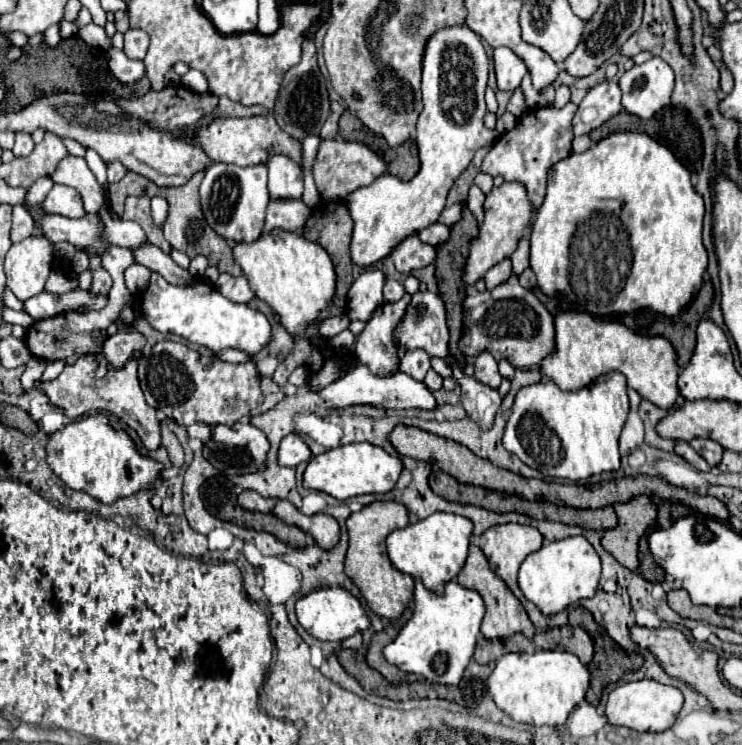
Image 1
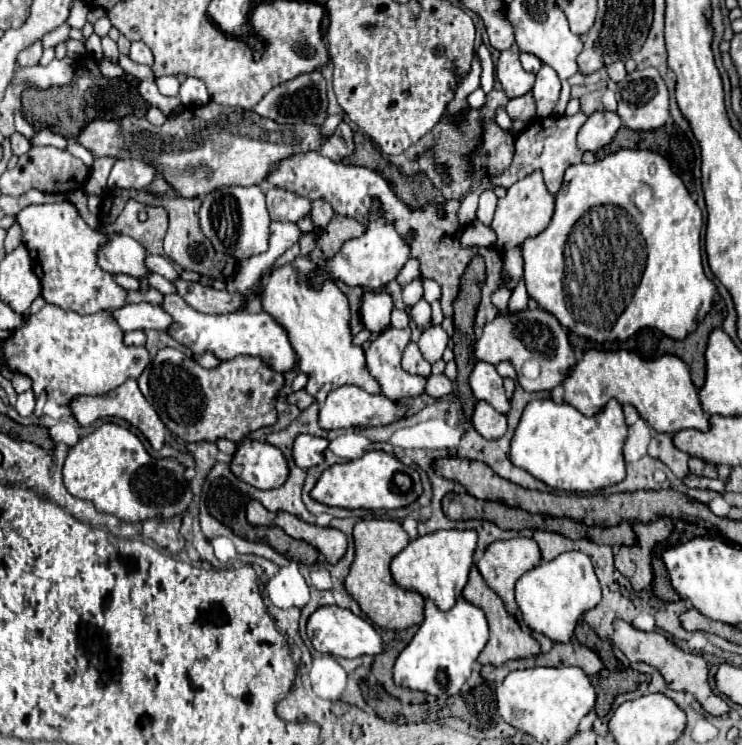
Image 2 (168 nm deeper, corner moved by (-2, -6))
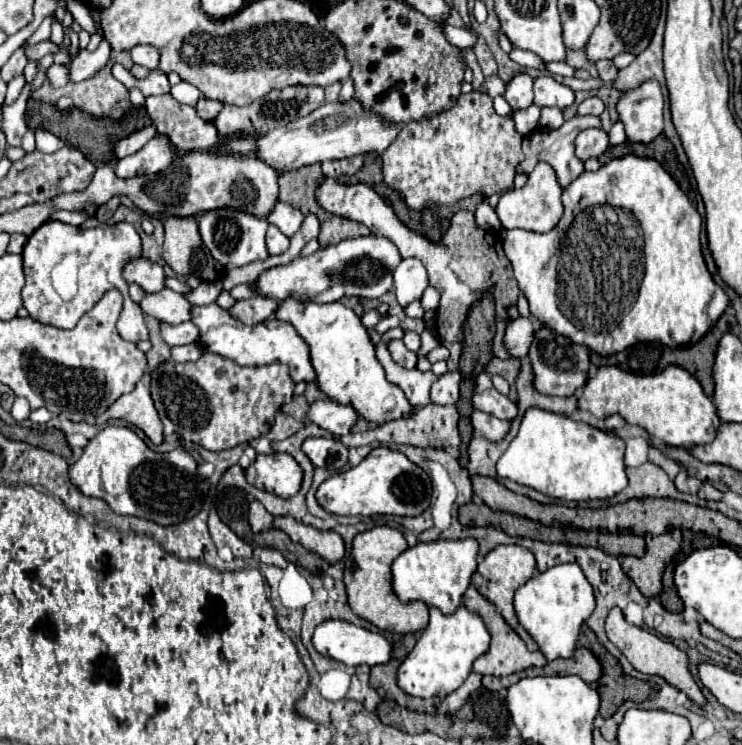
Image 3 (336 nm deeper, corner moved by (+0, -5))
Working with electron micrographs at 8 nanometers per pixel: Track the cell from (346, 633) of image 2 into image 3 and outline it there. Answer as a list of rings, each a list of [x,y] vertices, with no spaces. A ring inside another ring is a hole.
[[[326,620],[322,622],[316,632],[314,632],[314,648],[322,654],[322,656],[328,656],[328,658],[334,658],[346,666],[376,666],[376,664],[386,664],[392,656],[392,646],[390,642],[378,634],[378,632],[370,632],[366,628],[358,628],[350,622],[344,622],[344,620]]]

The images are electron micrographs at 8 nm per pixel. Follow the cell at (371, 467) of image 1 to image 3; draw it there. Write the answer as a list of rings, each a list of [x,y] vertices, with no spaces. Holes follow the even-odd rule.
[[[386,446],[374,448],[358,466],[328,478],[316,492],[318,504],[330,514],[344,516],[420,516],[430,506],[432,484],[430,476],[410,462],[402,452]]]

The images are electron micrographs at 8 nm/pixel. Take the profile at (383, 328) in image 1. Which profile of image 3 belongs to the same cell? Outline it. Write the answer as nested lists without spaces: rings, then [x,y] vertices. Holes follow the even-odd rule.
[[[386,344],[376,346],[376,358],[378,358],[380,364],[384,366],[388,382],[400,386],[412,406],[420,408],[420,406],[428,406],[428,404],[430,404],[430,386],[436,382],[436,378],[438,378],[436,374],[420,372],[418,368],[408,370],[408,368],[404,368],[404,366],[398,366],[398,364],[390,358],[390,352],[388,352]]]

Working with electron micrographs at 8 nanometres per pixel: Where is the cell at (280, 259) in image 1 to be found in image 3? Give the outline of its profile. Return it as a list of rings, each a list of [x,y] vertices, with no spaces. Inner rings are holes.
[[[288,298],[278,306],[276,318],[294,324],[298,334],[308,342],[310,360],[316,370],[316,384],[322,392],[326,392],[328,398],[344,406],[352,406],[356,414],[360,414],[360,418],[378,426],[412,414],[414,408],[408,402],[406,394],[386,380],[384,368],[376,358],[370,334],[352,308],[346,308],[340,302],[316,304],[296,302]]]

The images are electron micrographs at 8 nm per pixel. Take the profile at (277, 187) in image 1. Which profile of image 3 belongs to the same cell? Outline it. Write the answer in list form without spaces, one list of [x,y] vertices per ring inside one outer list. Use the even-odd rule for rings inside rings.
[[[278,202],[272,210],[272,214],[268,216],[268,222],[270,224],[276,224],[288,238],[292,238],[300,226],[302,226],[302,212],[298,208],[292,208],[290,204],[284,204],[284,202]]]

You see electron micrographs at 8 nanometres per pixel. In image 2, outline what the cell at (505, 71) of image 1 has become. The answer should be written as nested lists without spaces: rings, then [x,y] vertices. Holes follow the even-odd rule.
[[[512,45],[510,49],[500,53],[500,59],[498,59],[498,65],[496,65],[496,77],[500,79],[502,89],[510,99],[524,95],[534,85],[534,75],[526,73],[522,69],[520,51],[518,51],[516,45]]]

